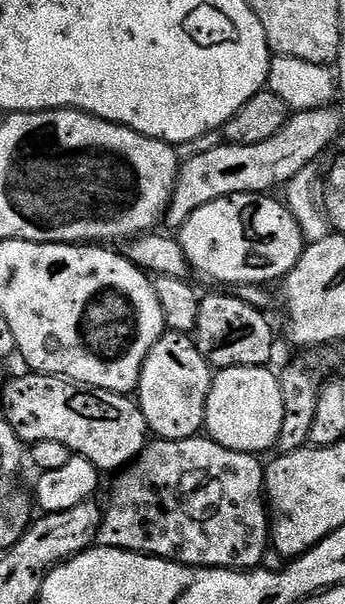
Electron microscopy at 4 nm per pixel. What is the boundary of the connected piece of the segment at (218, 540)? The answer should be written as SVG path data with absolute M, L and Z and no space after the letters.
M203 434L191 436L187 440L152 439L130 467L114 477L116 480L115 489L111 492L111 505L103 508L103 521L99 524L98 547L140 552L142 556L158 556L160 560L172 560L174 564L186 564L188 568L258 569L267 548L269 552L269 505L265 499L265 468L262 463L259 465L259 460L258 455L229 450Z

